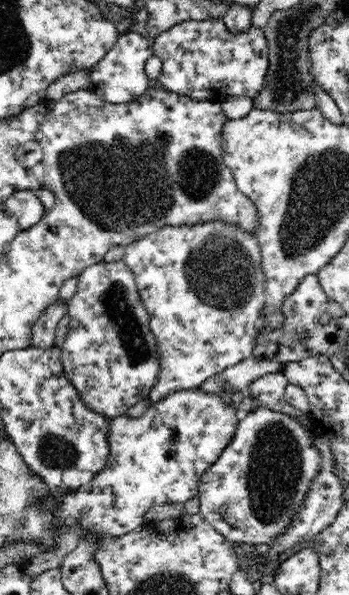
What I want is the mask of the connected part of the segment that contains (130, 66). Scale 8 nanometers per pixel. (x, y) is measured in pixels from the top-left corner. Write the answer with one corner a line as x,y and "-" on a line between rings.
139,33
119,34
114,46
89,71
92,86
90,91
109,104
127,103
144,94
149,88
149,79
144,71
146,60
153,55
153,41

